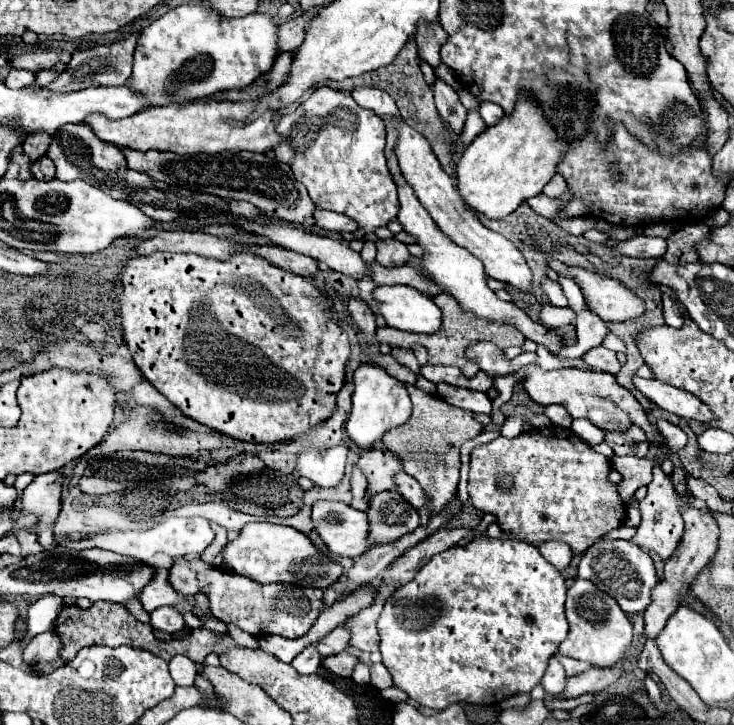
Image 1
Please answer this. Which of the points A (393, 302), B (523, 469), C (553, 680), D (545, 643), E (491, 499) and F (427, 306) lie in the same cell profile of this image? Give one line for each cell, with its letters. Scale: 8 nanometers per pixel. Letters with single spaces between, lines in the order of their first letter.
A F
B E
C
D

